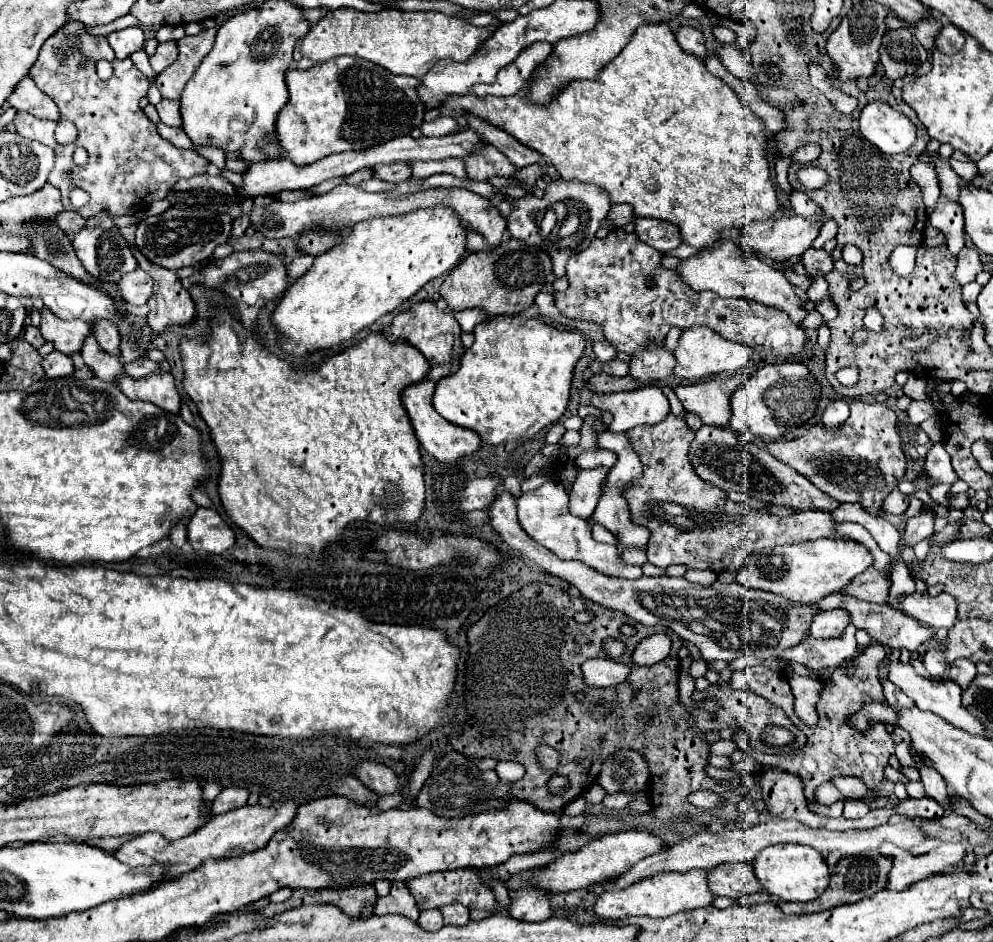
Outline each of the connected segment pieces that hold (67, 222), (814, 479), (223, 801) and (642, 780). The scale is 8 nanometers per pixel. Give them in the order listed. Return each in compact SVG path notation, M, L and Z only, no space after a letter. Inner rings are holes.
M63 210L63 212L57 214L57 222L59 222L59 226L61 226L69 236L73 236L73 232L79 232L79 228L83 228L85 218L81 218L77 212Z
M863 400L851 402L851 416L833 432L827 432L823 422L813 422L803 436L769 442L765 450L777 460L789 464L811 484L839 502L857 502L871 516L883 514L883 500L905 476L907 458L901 450L897 434L897 414L885 404L869 404Z
M227 786L223 788L223 792L213 800L213 814L225 814L229 810L241 808L247 804L249 792L245 788L239 786Z
M617 750L603 762L599 784L609 792L635 792L649 786L649 766L637 750Z

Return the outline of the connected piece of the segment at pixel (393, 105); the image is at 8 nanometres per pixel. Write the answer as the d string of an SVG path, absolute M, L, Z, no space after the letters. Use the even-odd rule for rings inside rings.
M341 56L327 62L319 62L309 70L289 70L287 76L289 102L277 116L277 138L293 164L313 164L329 154L347 150L365 150L377 144L385 144L397 136L409 136L413 128L423 124L425 104L419 98L419 80L413 76L393 74L369 60Z

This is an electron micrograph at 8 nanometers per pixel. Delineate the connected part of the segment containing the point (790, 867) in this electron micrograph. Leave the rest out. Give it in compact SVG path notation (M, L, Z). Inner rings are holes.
M781 844L781 846L769 846L763 852L759 852L755 864L755 874L763 888L777 900L783 902L809 902L823 894L823 890L829 884L829 868L825 864L825 858L801 844Z

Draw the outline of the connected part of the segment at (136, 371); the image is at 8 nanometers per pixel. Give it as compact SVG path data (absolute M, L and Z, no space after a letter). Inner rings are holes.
M146 358L143 359L136 360L135 362L131 363L124 363L126 374L135 379L140 379L155 372L159 368L159 365L156 362Z

